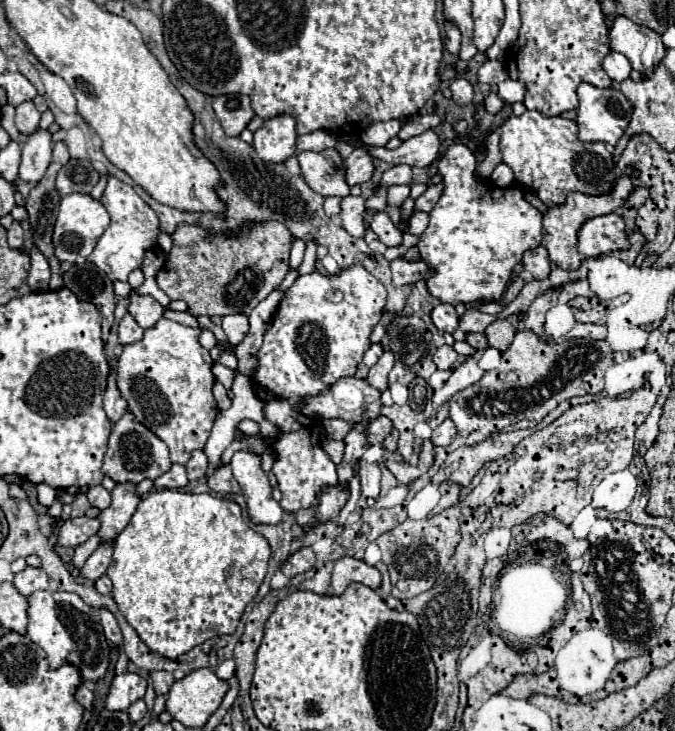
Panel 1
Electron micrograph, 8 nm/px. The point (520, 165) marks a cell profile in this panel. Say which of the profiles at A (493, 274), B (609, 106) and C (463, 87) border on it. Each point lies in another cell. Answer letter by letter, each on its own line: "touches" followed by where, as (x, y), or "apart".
A: touches (520, 186)
B: touches (587, 141)
C: apart

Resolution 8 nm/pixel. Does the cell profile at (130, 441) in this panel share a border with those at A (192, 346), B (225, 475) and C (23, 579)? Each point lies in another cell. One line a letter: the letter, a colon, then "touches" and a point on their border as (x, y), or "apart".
A: touches (153, 434)
B: apart
C: apart

